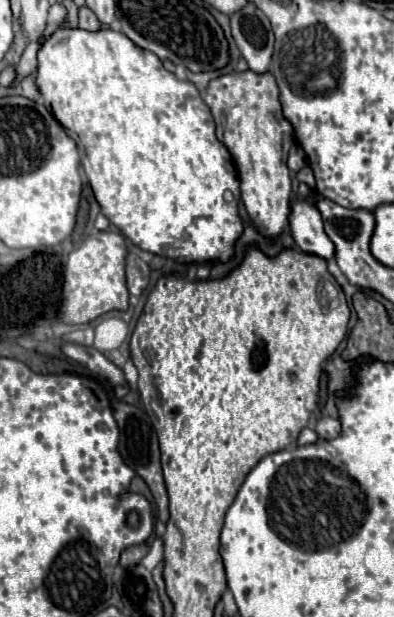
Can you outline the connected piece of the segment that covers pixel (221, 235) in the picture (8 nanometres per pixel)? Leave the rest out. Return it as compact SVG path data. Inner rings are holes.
M57 28L49 36L45 46L39 50L37 58L39 58L39 70L37 70L37 80L35 82L39 86L39 92L41 92L43 100L49 100L49 106L51 106L55 118L65 128L65 132L77 142L87 180L93 188L93 194L95 194L99 206L101 206L101 212L109 218L109 222L115 224L129 242L133 242L135 246L139 246L145 252L165 256L165 258L177 260L181 264L229 262L235 254L235 242L243 234L243 220L239 216L239 180L237 180L237 172L235 172L233 160L229 156L229 150L215 136L213 116L211 116L207 104L201 100L199 90L187 80L177 80L175 74L171 74L163 68L163 64L159 62L159 58L155 58L155 54L151 54L147 50L139 50L125 34L115 32L115 30L85 32L85 30L79 30L79 28L77 30ZM229 190L233 194L231 204L225 202L225 192L229 192Z

